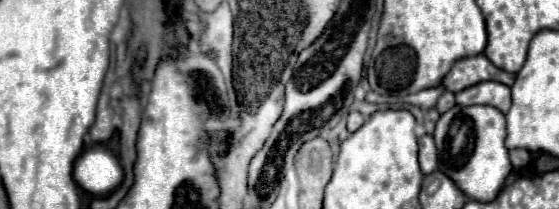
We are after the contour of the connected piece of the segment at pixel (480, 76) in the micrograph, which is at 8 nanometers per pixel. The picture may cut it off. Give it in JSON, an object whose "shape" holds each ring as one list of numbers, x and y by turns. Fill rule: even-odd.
{"shape":[[478,54,478,56,472,56,472,58,458,60,452,66,452,70,444,76,442,84,444,84,446,90,456,94,464,88,470,88,470,86,474,86,478,82,486,82,486,80,494,80,494,82,512,86,516,76,510,74,510,72,498,70,484,54]]}

